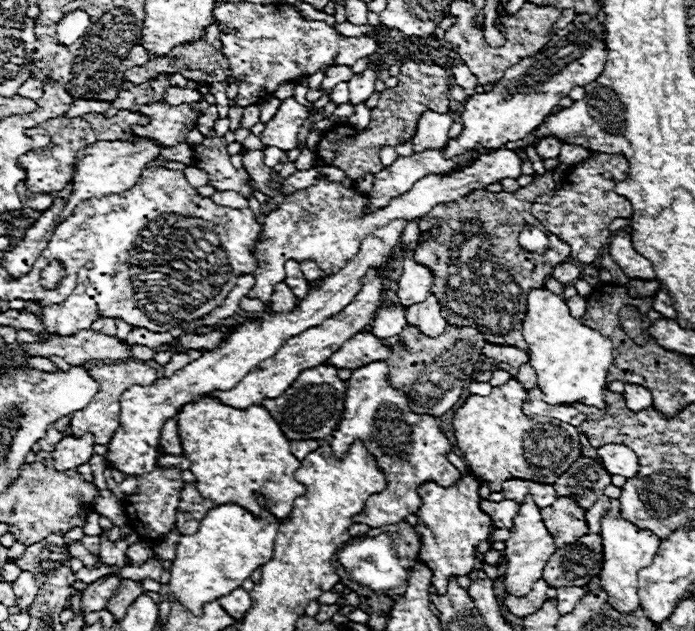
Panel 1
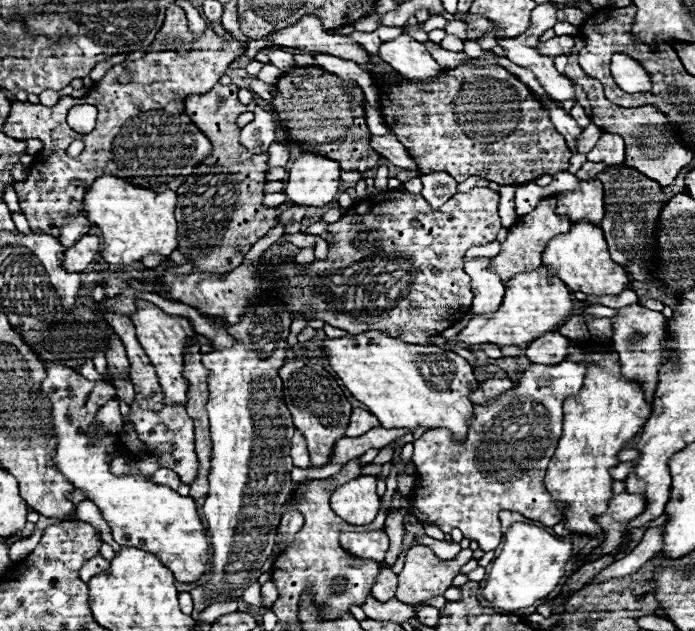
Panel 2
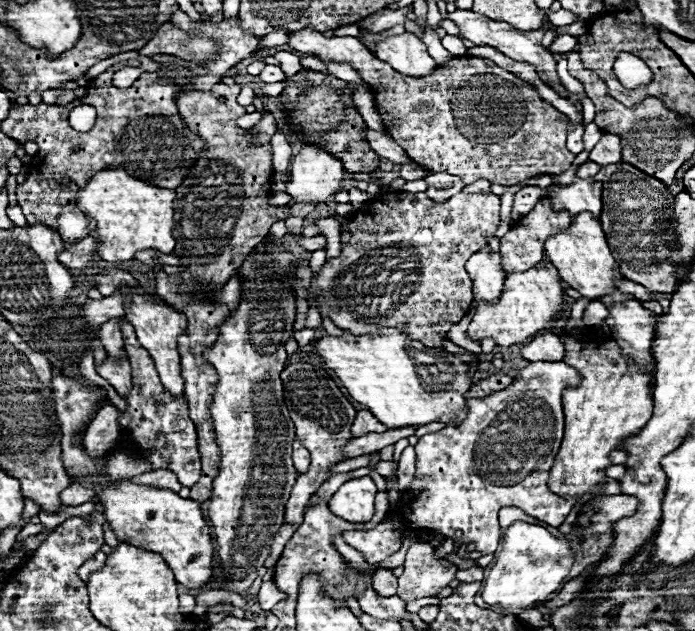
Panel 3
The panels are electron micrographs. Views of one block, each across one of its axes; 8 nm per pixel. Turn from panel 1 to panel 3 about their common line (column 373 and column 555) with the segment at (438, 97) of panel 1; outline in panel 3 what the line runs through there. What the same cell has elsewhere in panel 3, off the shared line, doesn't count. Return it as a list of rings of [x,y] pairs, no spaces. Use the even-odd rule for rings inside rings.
[[[308,26],[290,32],[286,46],[304,54],[314,54],[322,60],[352,64],[372,88],[376,110],[382,116],[386,132],[408,152],[408,156],[418,166],[426,168],[428,172],[448,172],[458,176],[464,184],[470,184],[476,178],[486,178],[502,186],[514,186],[540,174],[560,174],[568,170],[574,160],[574,154],[566,148],[566,126],[560,120],[560,112],[552,104],[544,102],[530,84],[496,66],[488,58],[460,56],[446,66],[436,68],[436,72],[430,76],[412,78],[392,70],[392,66],[386,62],[380,62],[354,36],[326,38],[322,32]]]

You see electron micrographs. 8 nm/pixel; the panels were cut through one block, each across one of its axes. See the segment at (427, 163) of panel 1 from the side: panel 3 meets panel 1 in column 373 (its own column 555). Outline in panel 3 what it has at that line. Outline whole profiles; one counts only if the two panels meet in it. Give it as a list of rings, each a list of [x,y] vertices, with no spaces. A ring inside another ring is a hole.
[[[576,178],[570,186],[560,186],[548,192],[548,198],[554,204],[554,210],[568,210],[572,216],[580,212],[592,212],[594,218],[600,218],[602,210],[602,184],[586,178]]]

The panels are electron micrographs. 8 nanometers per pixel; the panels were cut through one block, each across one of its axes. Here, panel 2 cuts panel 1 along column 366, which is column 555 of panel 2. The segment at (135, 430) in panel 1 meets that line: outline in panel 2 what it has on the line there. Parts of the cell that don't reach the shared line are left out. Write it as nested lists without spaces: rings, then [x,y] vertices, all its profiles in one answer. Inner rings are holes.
[[[574,222],[568,234],[558,234],[556,238],[552,238],[542,254],[542,264],[556,268],[558,278],[574,292],[584,292],[592,296],[620,294],[632,282],[624,268],[610,258],[604,234],[600,226],[592,226],[592,222]]]

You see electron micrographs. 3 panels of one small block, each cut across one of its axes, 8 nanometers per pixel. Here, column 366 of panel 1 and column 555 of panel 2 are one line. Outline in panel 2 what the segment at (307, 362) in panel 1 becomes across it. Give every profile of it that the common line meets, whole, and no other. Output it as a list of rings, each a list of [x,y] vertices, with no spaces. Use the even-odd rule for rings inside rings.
[[[540,266],[538,270],[532,270],[528,274],[516,274],[516,278],[510,278],[506,282],[506,294],[502,298],[500,310],[496,314],[488,314],[484,318],[472,318],[468,326],[458,334],[456,340],[448,340],[448,344],[464,348],[472,344],[496,344],[496,346],[520,346],[530,344],[532,340],[556,330],[560,324],[564,324],[574,310],[572,296],[564,282],[556,278],[556,274],[550,274],[546,266]]]

